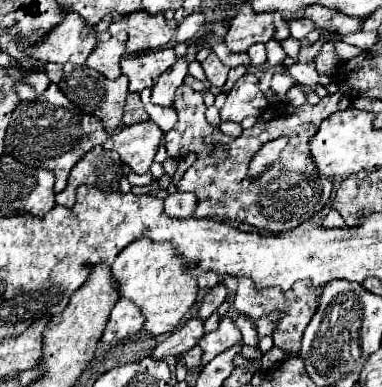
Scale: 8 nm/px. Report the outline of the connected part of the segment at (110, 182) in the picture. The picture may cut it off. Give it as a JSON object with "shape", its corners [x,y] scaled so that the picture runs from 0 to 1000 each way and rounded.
{"shape":[[[272,377],[241,382],[220,408],[188,434],[173,491],[147,506],[157,532],[188,537],[199,522],[199,486],[215,475],[251,481],[272,496],[309,491],[309,470],[319,460],[319,413],[298,388],[277,388]]]}

